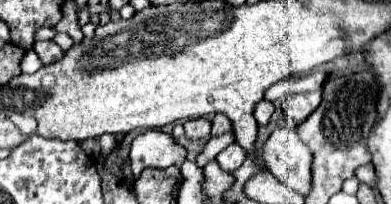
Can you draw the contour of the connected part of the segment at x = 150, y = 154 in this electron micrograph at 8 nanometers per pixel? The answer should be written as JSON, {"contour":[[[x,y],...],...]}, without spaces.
{"contour":[[[148,130],[138,134],[130,148],[130,162],[132,162],[132,176],[134,182],[144,168],[166,168],[166,166],[180,166],[186,160],[186,148],[178,146],[170,134],[162,130]]]}

